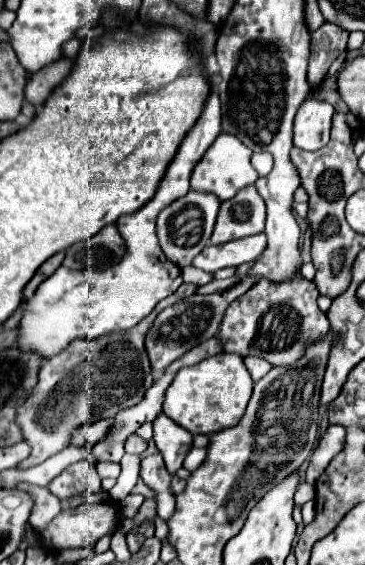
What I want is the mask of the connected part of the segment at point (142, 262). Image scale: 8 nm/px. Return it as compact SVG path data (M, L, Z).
M212 90L210 102L206 104L198 126L194 126L194 130L190 130L190 134L184 138L174 164L170 164L166 178L160 182L156 196L132 216L122 216L116 222L126 244L126 254L122 260L109 270L70 270L60 266L50 278L46 278L42 286L38 286L36 294L22 302L22 320L18 324L16 338L16 346L20 350L36 352L48 360L58 356L76 338L96 340L116 330L130 330L142 318L146 318L162 298L178 290L178 286L184 282L182 272L164 256L158 244L156 218L166 206L190 192L190 174L218 134L220 102L218 94Z

